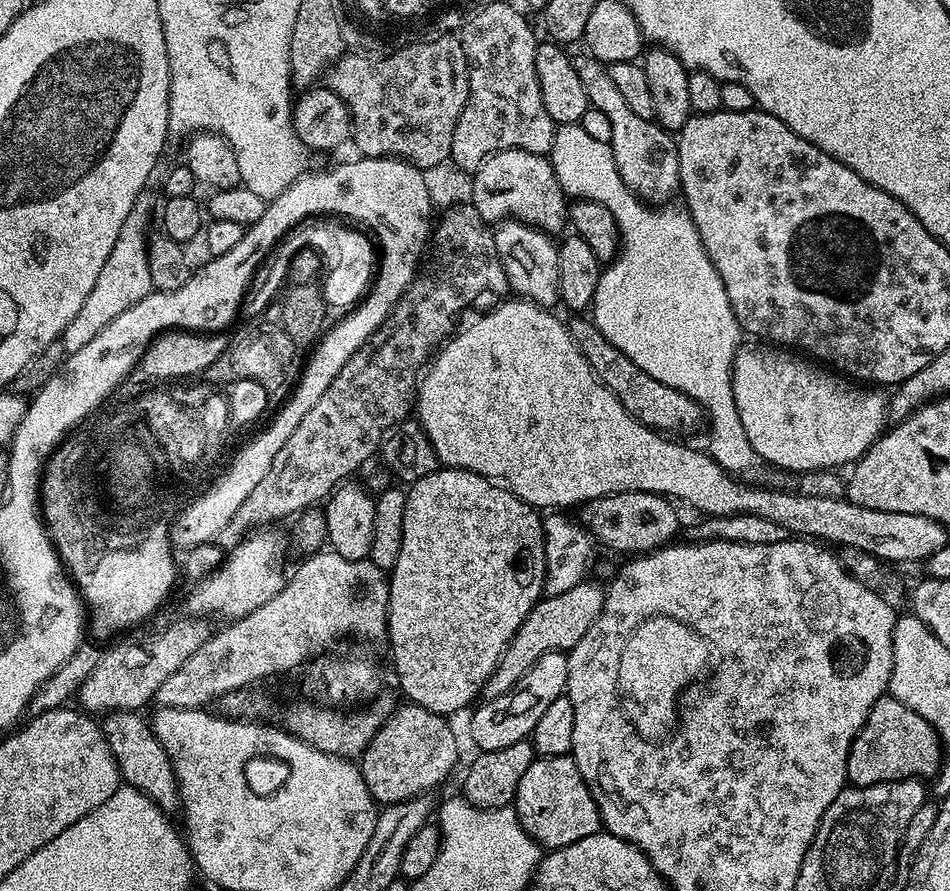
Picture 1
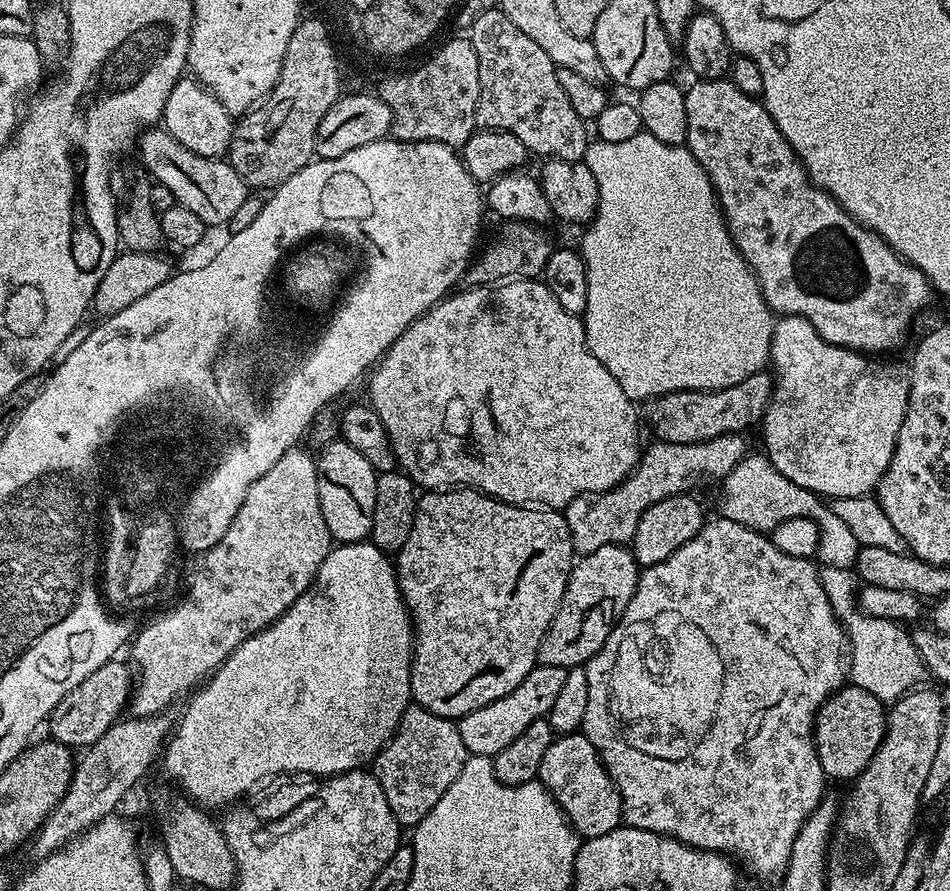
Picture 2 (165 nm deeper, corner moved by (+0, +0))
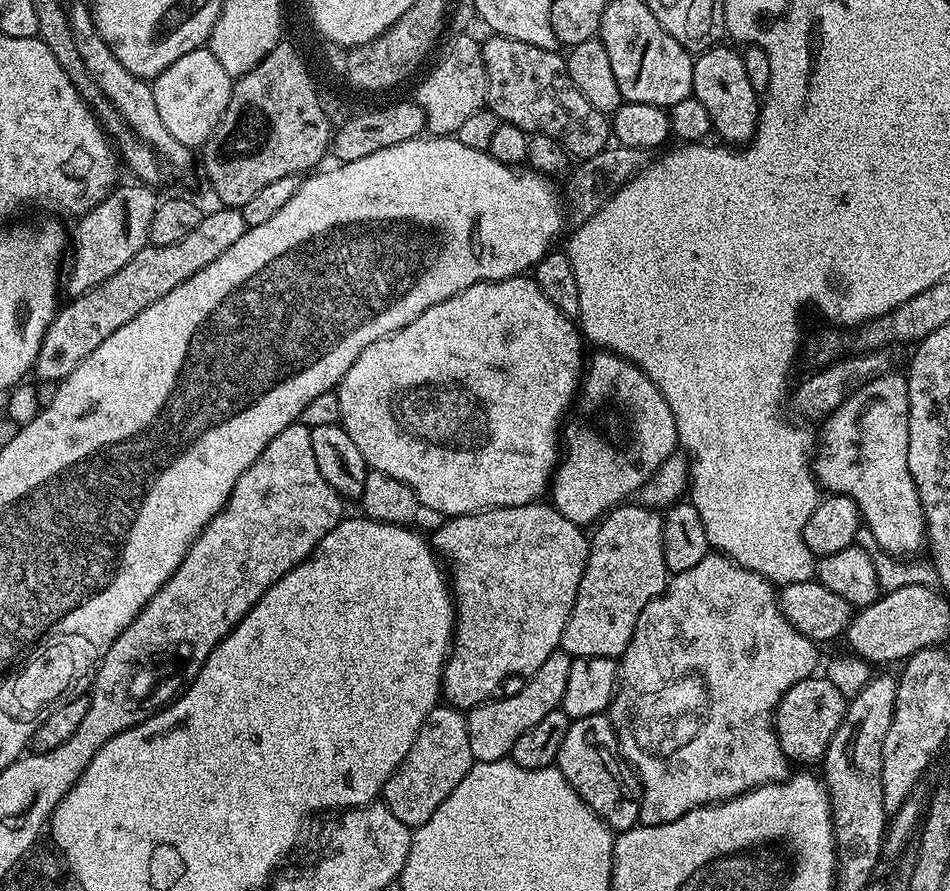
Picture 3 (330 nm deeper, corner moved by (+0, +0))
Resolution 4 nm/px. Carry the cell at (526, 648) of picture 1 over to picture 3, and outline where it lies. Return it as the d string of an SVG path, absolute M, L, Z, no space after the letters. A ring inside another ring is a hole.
M625 502L599 521L594 531L586 570L566 630L562 630L560 648L573 658L619 658L624 655L644 607L668 589L670 573L662 546L664 517L657 509L645 508L639 502Z

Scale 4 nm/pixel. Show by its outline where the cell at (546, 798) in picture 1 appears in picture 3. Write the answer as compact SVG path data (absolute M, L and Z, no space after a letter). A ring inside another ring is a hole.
M607 715L578 718L569 723L566 738L562 738L562 747L558 750L555 767L559 768L566 782L570 782L578 798L582 798L582 802L586 802L586 806L590 806L590 810L594 810L594 814L598 814L613 833L619 834L640 824L642 789L636 771L622 767L613 748L615 743L614 726Z

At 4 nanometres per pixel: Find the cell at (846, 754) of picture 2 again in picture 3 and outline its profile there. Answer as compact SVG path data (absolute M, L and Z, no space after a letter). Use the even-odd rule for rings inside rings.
M813 674L802 682L790 686L776 707L776 737L780 748L789 761L816 760L823 761L828 743L834 738L848 708L848 700L841 690L831 684L827 678Z

